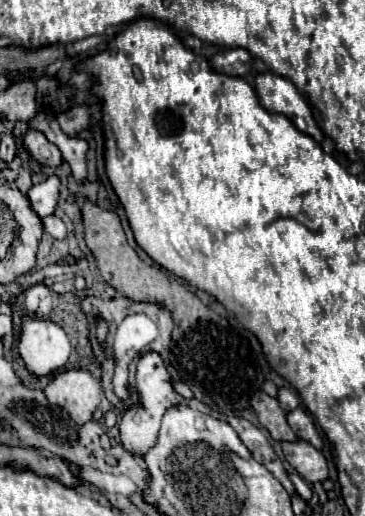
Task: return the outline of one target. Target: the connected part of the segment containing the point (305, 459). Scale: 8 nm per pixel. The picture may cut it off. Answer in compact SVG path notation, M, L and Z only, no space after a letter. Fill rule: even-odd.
M283 442L285 460L311 484L325 482L329 478L329 468L325 456L313 448L309 442Z

